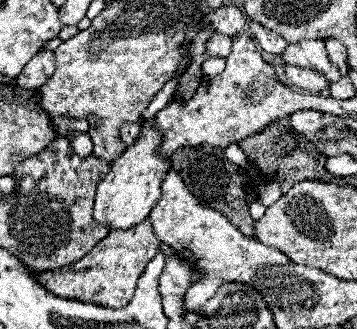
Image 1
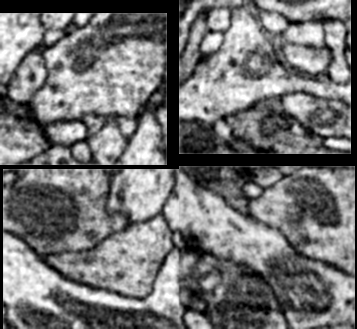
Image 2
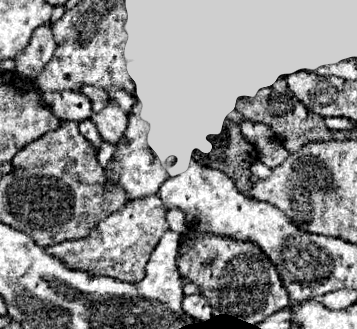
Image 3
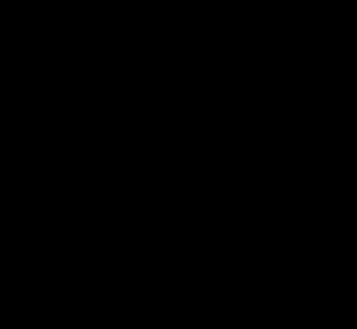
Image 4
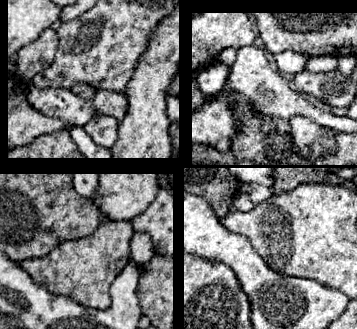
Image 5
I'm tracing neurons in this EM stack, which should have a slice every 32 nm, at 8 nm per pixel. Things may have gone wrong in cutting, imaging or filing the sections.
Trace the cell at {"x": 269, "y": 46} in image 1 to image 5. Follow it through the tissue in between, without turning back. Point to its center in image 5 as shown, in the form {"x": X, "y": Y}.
{"x": 288, "y": 62}

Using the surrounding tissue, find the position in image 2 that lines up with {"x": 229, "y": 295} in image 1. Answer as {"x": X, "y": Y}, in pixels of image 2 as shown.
{"x": 238, "y": 286}

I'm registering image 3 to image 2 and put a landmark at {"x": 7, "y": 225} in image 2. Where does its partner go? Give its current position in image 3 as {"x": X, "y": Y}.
{"x": 7, "y": 220}

